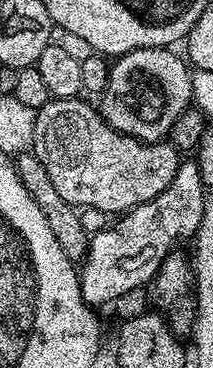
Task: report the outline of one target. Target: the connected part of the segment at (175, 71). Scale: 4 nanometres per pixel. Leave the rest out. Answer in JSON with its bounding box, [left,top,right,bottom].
[100,47,192,142]

